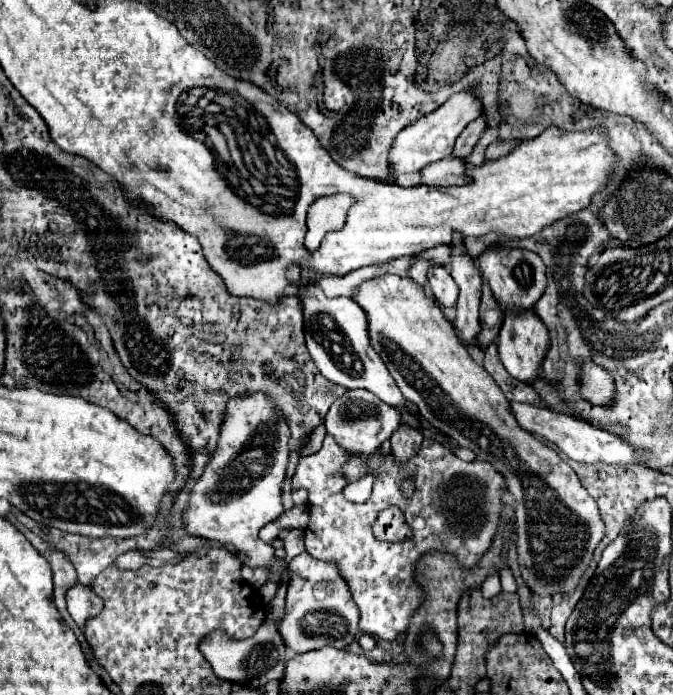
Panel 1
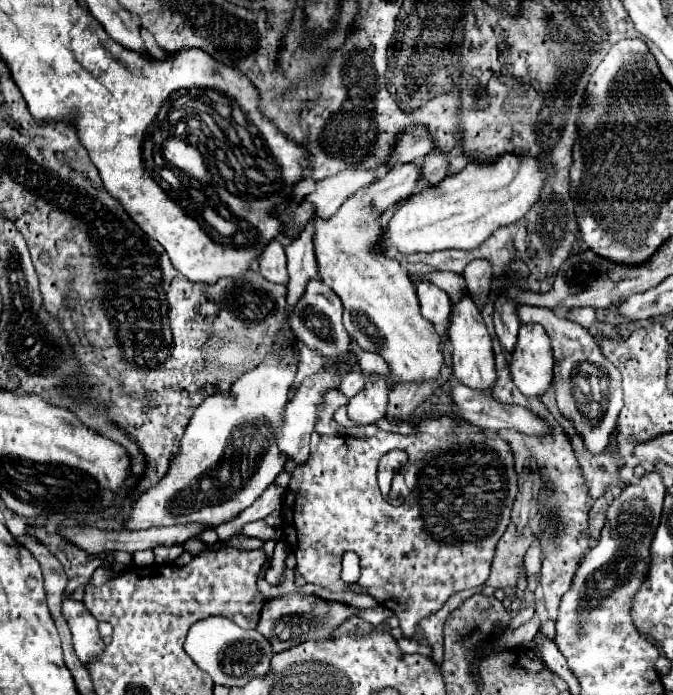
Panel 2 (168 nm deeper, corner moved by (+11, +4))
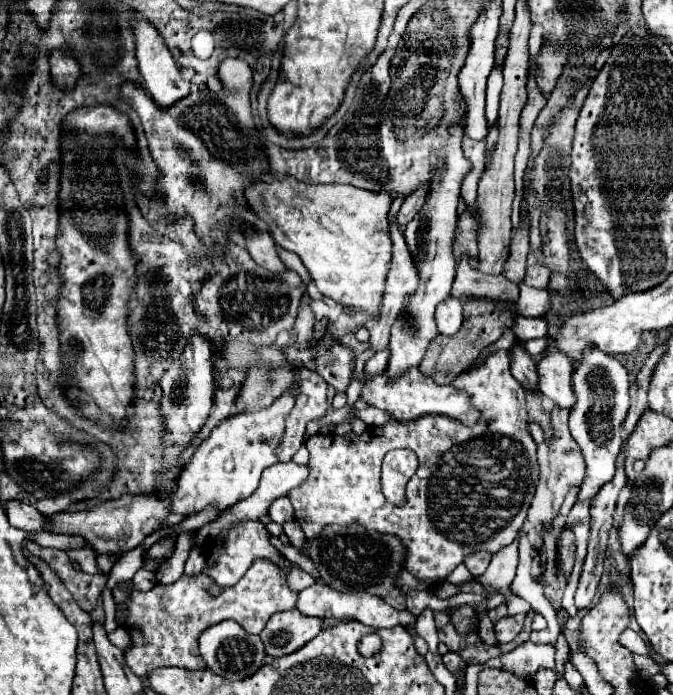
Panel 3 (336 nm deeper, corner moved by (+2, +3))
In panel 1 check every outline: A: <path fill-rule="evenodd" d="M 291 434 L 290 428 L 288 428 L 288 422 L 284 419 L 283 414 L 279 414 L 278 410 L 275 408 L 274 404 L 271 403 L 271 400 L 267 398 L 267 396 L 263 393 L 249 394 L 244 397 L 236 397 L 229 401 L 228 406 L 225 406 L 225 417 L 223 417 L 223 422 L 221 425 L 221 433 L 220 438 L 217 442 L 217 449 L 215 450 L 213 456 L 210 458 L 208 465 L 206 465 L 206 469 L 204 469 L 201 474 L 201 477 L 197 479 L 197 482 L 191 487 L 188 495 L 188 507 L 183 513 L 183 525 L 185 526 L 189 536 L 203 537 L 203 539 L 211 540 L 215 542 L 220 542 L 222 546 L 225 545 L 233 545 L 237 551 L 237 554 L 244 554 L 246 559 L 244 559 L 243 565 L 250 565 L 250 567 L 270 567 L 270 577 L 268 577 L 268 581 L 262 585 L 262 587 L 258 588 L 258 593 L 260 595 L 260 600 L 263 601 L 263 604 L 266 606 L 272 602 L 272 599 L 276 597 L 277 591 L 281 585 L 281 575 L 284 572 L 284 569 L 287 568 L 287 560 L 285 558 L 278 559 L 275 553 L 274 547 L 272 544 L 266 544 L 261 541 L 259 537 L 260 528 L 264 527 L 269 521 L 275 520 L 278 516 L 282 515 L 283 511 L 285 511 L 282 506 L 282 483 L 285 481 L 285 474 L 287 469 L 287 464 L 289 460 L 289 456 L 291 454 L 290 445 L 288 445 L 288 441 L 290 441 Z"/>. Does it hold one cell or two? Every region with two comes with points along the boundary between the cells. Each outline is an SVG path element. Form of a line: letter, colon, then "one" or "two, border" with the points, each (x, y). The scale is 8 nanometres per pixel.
A: one

